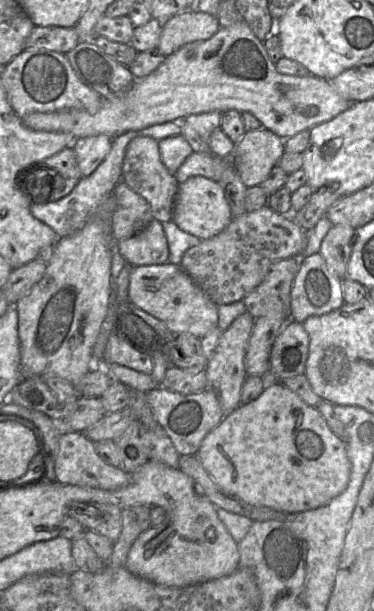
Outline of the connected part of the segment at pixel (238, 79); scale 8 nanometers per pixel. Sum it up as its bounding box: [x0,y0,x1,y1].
[21,19,355,139]

